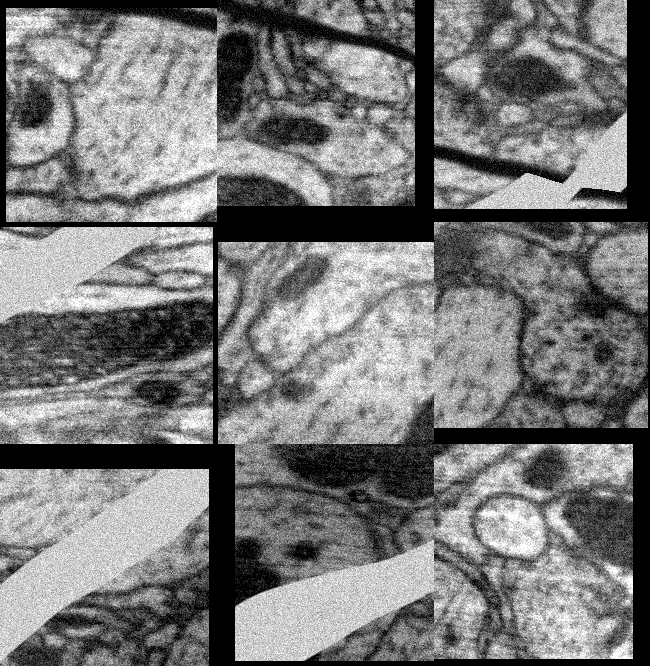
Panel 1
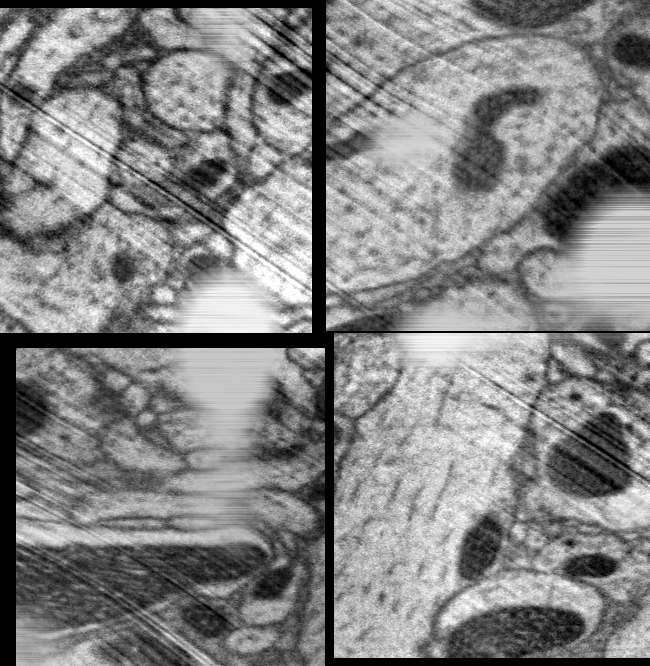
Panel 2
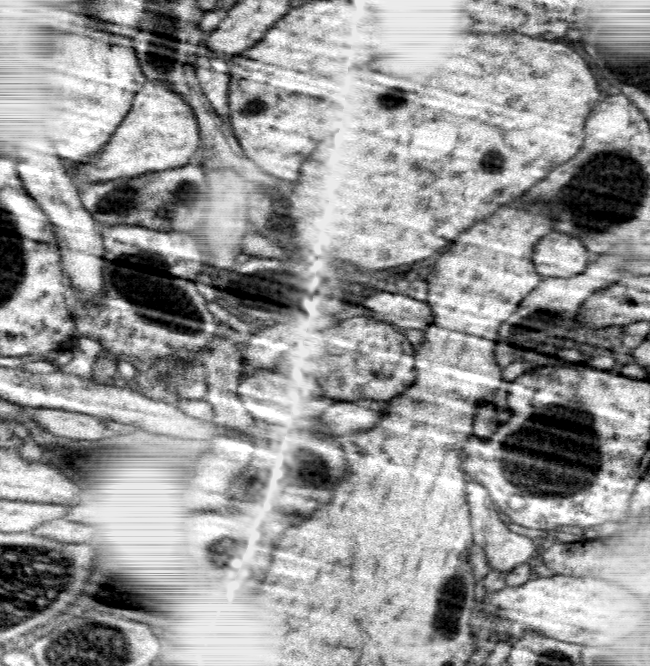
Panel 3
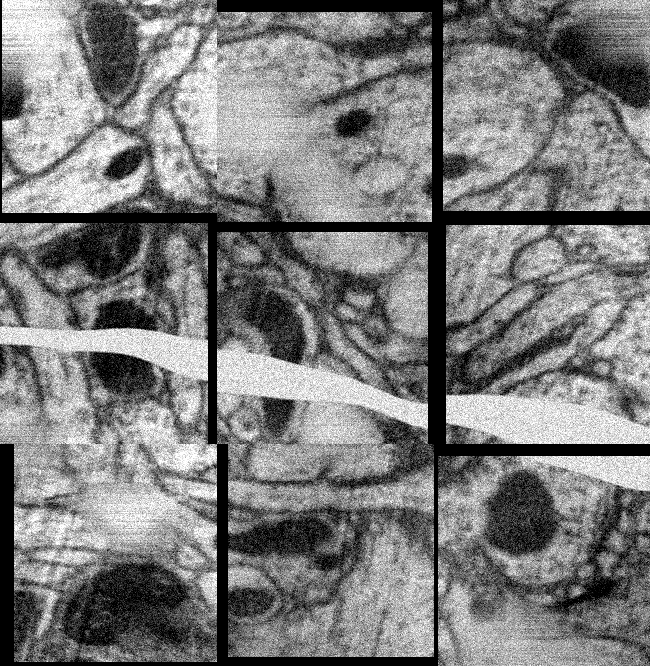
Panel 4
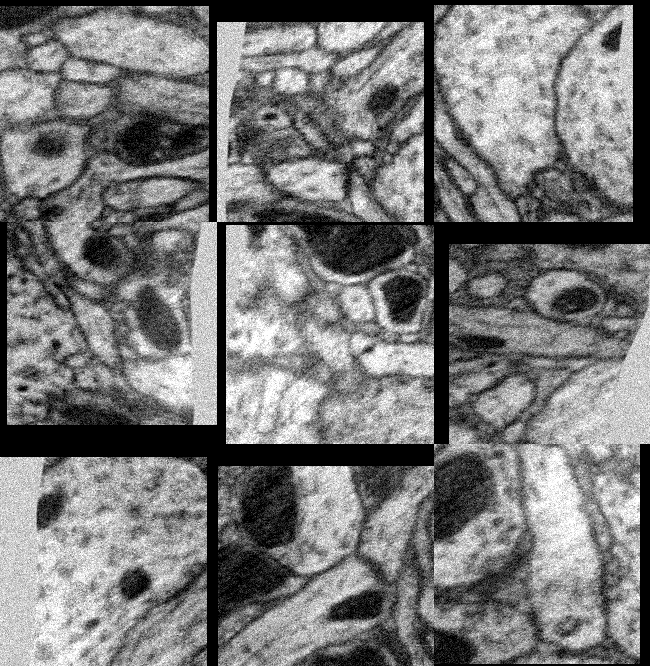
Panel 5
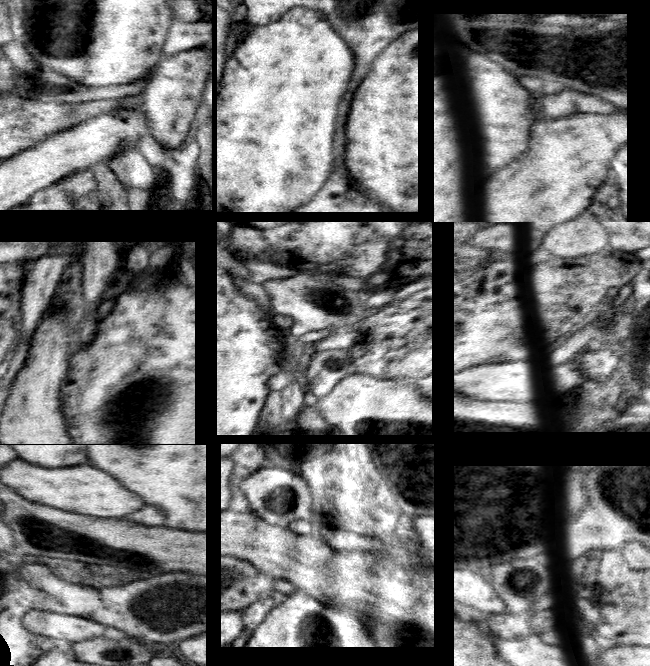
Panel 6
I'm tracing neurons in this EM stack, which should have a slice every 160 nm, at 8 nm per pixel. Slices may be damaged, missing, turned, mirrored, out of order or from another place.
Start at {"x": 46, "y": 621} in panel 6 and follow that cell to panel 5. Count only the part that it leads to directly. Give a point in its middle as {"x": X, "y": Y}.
{"x": 151, "y": 192}

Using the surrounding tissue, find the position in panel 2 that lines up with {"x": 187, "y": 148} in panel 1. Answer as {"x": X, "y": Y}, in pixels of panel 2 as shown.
{"x": 426, "y": 568}

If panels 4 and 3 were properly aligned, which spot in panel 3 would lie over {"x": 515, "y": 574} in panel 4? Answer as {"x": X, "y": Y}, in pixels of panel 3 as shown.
{"x": 538, "y": 511}

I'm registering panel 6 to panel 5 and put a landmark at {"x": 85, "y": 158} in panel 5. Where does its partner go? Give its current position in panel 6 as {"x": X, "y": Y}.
{"x": 31, "y": 584}

